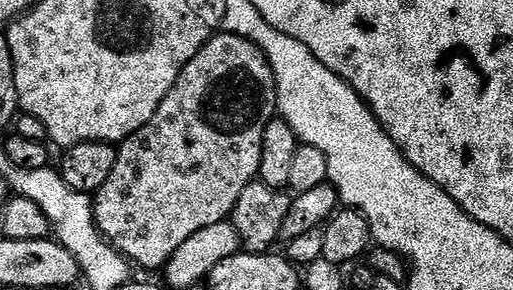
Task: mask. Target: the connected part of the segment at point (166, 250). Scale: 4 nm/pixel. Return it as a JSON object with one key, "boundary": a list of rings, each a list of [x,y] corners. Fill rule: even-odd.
{"boundary":[[[225,32],[215,34],[203,44],[200,52],[196,52],[196,56],[192,56],[192,60],[188,60],[176,84],[168,92],[168,96],[164,96],[160,108],[156,108],[152,120],[148,120],[144,128],[128,136],[126,141],[117,147],[116,168],[112,168],[112,176],[108,176],[104,188],[100,188],[97,194],[93,195],[94,219],[103,238],[135,267],[143,266],[146,270],[161,271],[167,260],[176,252],[176,248],[180,248],[180,244],[188,240],[188,236],[196,236],[196,232],[200,232],[200,228],[208,228],[208,224],[220,224],[229,219],[230,214],[236,208],[236,200],[240,200],[240,192],[244,192],[244,188],[248,188],[248,184],[258,178],[264,128],[268,128],[268,124],[276,116],[277,108],[278,93],[274,83],[274,73],[270,67],[270,61],[264,56],[261,48],[256,43],[249,42],[247,38],[241,38],[235,34]]]}

